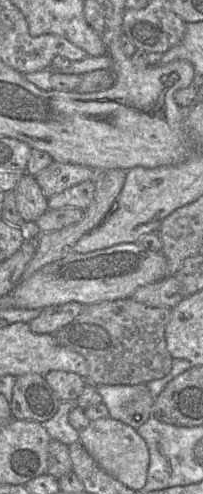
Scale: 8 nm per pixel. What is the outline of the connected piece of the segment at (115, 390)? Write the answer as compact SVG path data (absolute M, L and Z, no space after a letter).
M147 384L138 385L101 385L97 387L102 397L102 402L107 406L109 417L119 420L132 428L139 428L145 421L133 420L134 415L126 413L125 403L137 400L143 395L150 393Z

